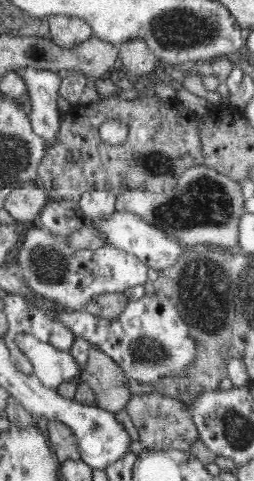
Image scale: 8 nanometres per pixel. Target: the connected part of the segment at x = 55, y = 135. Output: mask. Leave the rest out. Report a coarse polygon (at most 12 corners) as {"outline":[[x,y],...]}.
{"outline":[[22,67],[26,107],[46,151],[57,142],[62,75]]}

